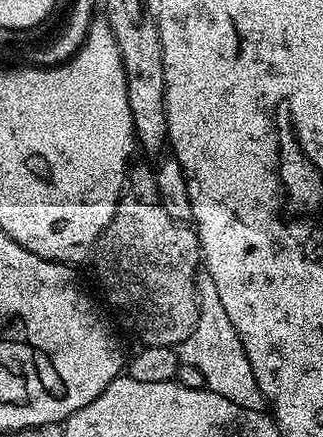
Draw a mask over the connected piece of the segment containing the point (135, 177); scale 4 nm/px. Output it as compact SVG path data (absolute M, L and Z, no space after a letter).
M133 163L128 169L126 187L121 195L110 226L98 238L94 249L96 276L104 287L104 296L112 308L117 308L128 319L132 332L144 346L166 346L176 348L194 330L200 313L200 302L196 299L196 274L201 271L200 240L195 227L170 218L162 210L158 198L156 173L151 167Z

